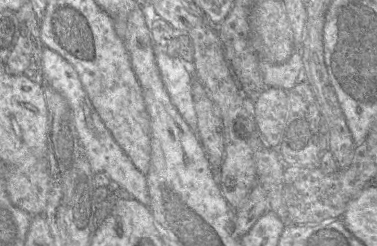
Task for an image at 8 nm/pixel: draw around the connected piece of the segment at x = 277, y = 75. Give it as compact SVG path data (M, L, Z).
M295 50L283 64L274 65L260 61L263 83L267 87L291 90L303 76L303 62L300 50Z

